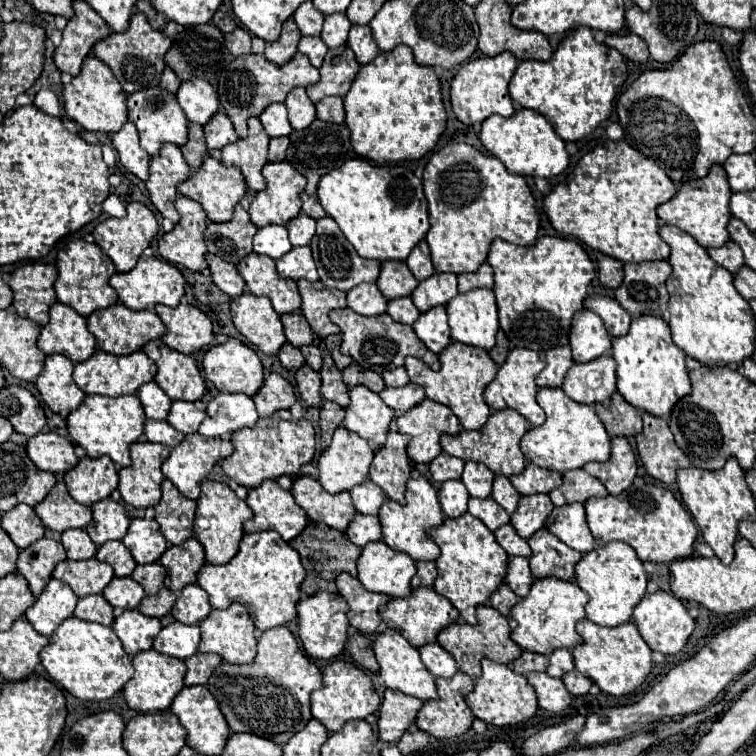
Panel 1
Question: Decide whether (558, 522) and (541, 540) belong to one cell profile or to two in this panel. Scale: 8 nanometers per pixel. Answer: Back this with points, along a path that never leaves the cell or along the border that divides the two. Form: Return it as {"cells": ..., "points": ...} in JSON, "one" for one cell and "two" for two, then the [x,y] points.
{"cells":"two","points":[[545,528],[550,533],[553,533],[562,543],[583,554]]}

